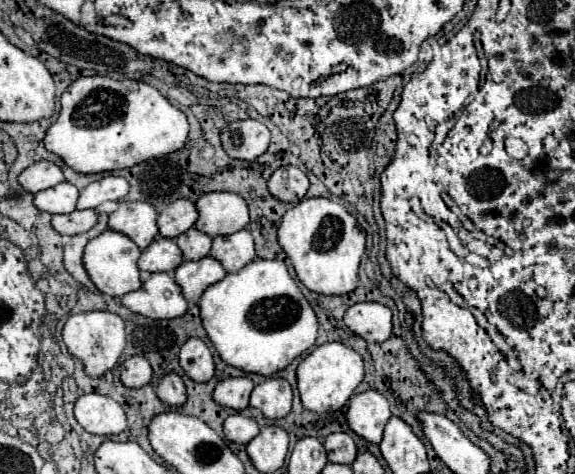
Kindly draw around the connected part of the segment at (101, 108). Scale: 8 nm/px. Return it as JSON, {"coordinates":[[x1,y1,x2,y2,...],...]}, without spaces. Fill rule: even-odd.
{"coordinates":[[93,75,93,77,79,77,61,95,61,113,57,121,47,129,45,147,51,153,59,155,77,173,103,173,103,171,127,169,137,163,179,151,187,143,187,135,189,135,189,123,185,113,175,105,171,105,155,87,135,79,115,81,105,75]]}

